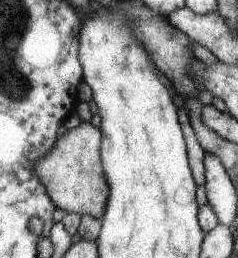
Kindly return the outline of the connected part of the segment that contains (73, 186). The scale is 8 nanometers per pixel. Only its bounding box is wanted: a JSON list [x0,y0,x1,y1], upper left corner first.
[38,122,110,219]

